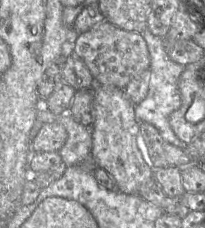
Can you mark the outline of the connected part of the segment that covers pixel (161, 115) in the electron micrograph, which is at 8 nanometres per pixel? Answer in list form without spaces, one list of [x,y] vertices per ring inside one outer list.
[[[148,29],[140,33],[146,41],[150,57],[150,82],[146,98],[134,106],[138,121],[147,122],[157,128],[162,138],[168,143],[185,149],[187,143],[181,141],[169,123],[170,114],[181,106],[181,96],[178,89],[179,78],[185,66],[170,59],[165,48],[165,39],[153,35]]]

